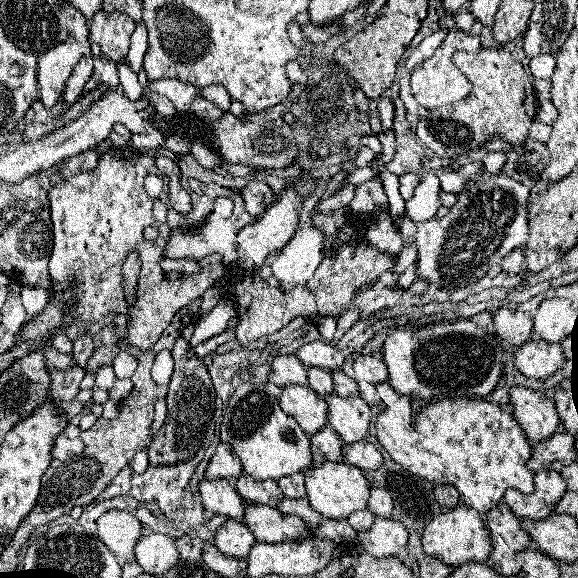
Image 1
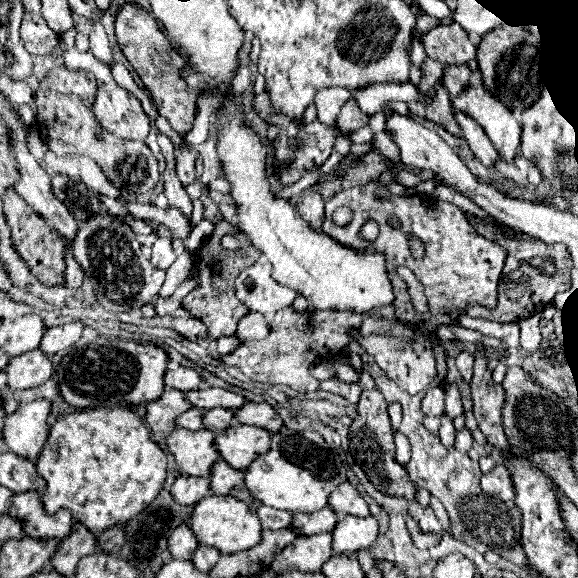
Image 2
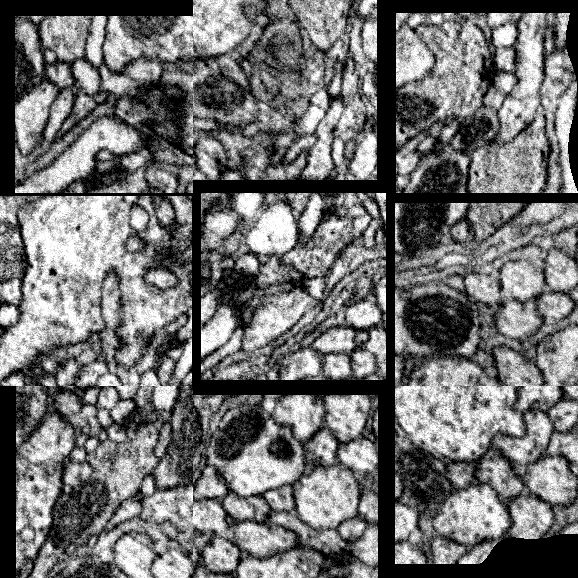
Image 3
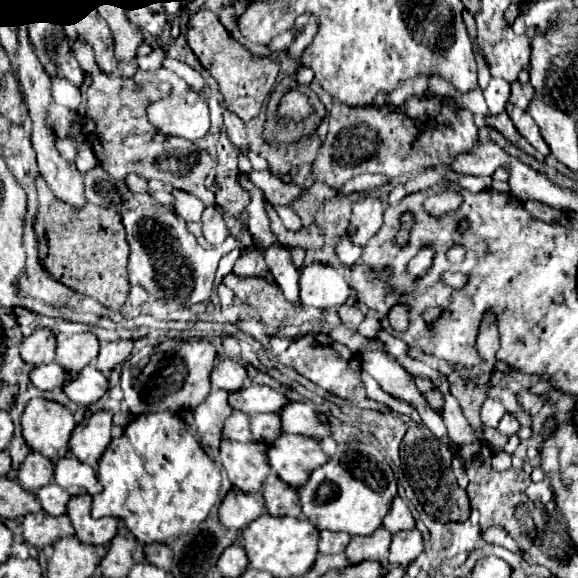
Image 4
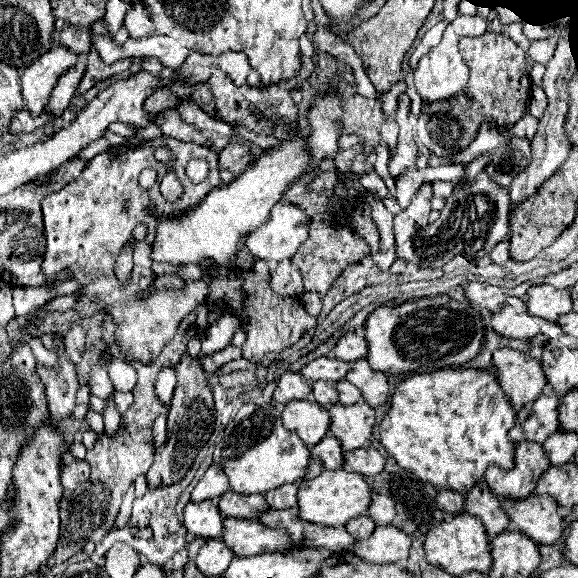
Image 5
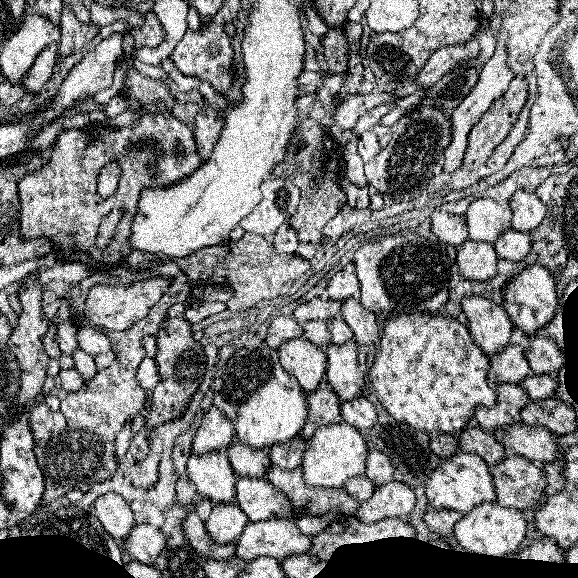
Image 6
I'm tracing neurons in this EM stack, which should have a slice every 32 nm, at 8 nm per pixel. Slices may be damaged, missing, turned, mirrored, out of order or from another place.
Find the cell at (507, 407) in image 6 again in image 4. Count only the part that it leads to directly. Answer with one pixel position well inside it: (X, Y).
(92, 532)

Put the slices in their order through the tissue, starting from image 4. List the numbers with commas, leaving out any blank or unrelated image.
4, 3, 1, 5, 2, 6

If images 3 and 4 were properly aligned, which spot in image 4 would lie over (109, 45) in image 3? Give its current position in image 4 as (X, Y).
(467, 61)

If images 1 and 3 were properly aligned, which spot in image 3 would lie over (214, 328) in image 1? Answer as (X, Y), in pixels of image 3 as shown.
(212, 340)

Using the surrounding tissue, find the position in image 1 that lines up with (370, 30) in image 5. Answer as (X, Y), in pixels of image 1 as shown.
(361, 41)

